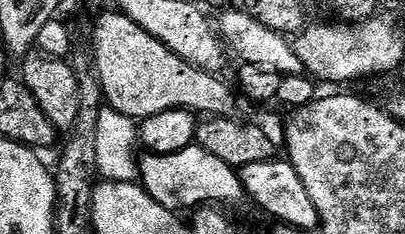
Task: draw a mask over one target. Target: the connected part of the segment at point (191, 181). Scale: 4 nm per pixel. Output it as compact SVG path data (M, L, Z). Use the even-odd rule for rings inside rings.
M194 146L170 156L145 154L139 163L139 180L144 189L155 202L172 212L185 214L202 206L225 206L221 204L237 204L246 199L238 169L223 162L223 158L215 158L206 148Z

